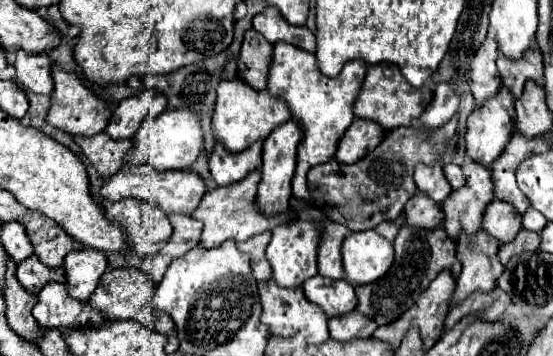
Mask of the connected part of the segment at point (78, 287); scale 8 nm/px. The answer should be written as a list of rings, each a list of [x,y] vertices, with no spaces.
[[[96,248],[72,250],[64,262],[66,286],[70,296],[76,300],[88,300],[90,294],[96,290],[106,268],[108,260],[104,252]]]

